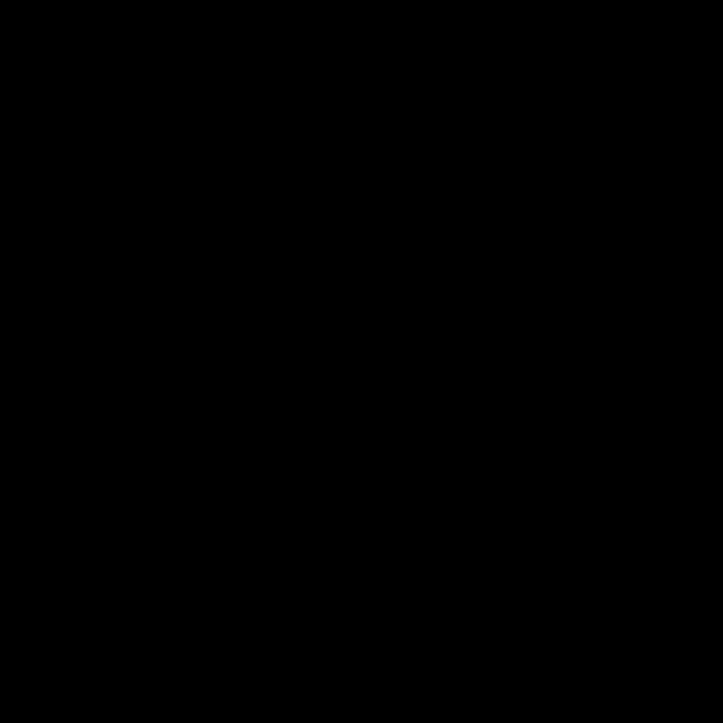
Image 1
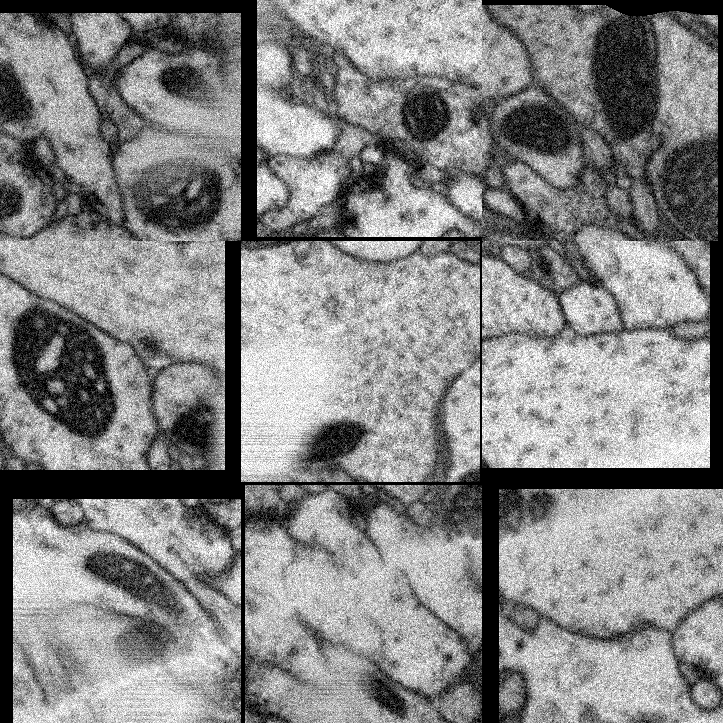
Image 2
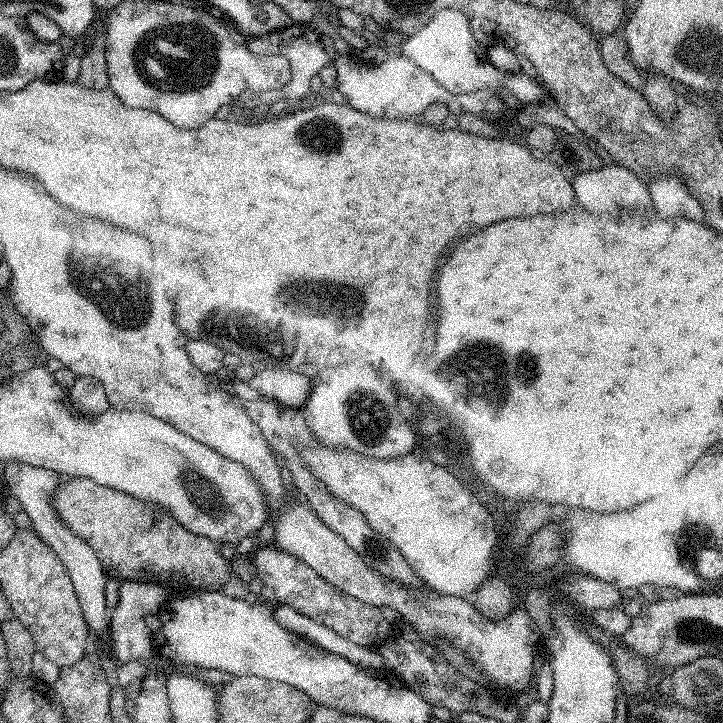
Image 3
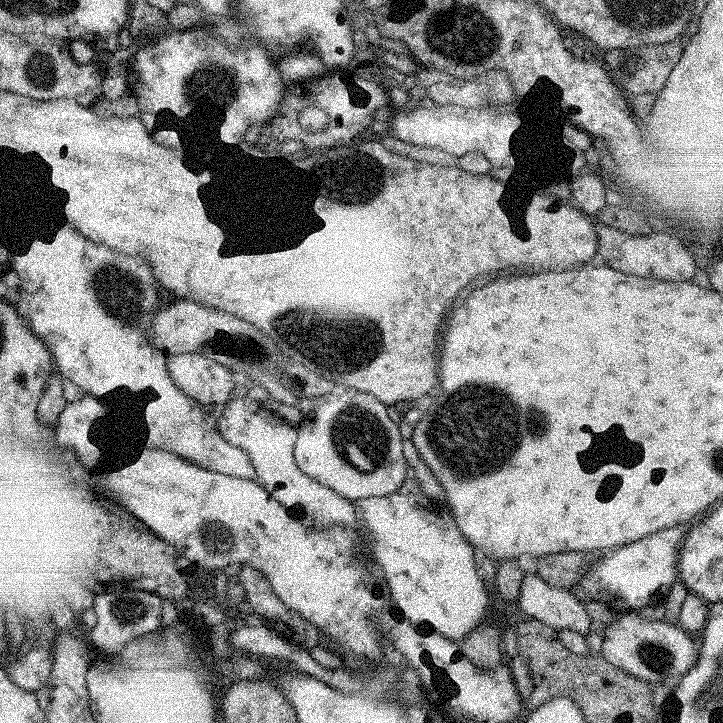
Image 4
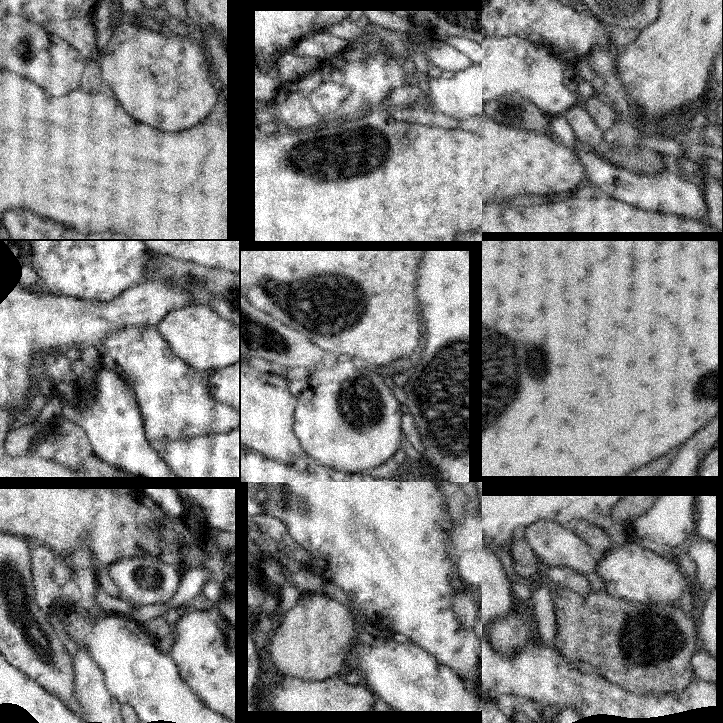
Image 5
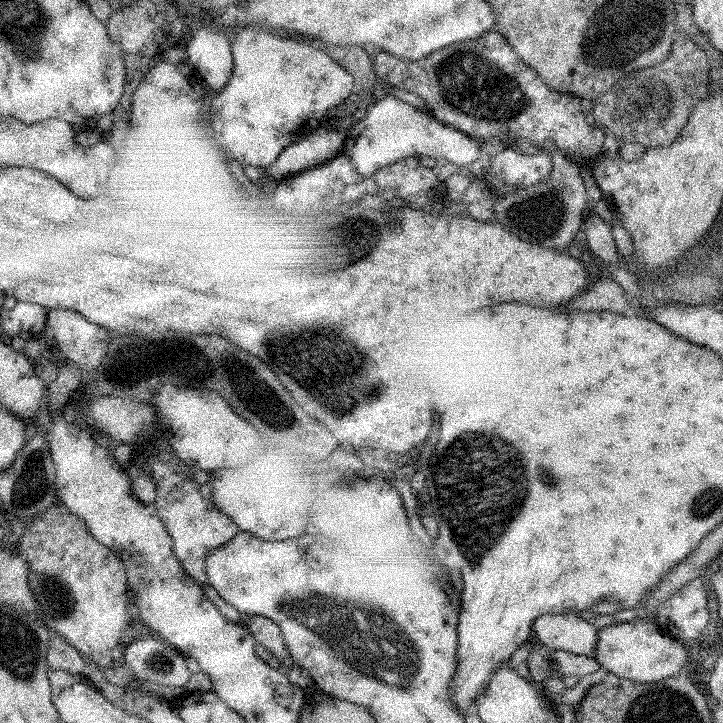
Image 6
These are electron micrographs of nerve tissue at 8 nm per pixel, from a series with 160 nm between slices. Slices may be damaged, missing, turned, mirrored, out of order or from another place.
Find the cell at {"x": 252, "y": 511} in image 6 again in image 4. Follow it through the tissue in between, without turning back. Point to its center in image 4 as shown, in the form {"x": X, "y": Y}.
{"x": 268, "y": 440}

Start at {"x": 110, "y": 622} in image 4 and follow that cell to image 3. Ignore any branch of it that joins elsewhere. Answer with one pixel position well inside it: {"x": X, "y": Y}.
{"x": 131, "y": 639}

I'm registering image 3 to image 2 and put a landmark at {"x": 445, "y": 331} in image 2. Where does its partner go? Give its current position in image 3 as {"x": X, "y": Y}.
{"x": 448, "y": 196}

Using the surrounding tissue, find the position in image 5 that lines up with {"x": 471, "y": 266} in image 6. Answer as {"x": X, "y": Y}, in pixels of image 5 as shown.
{"x": 468, "y": 176}

